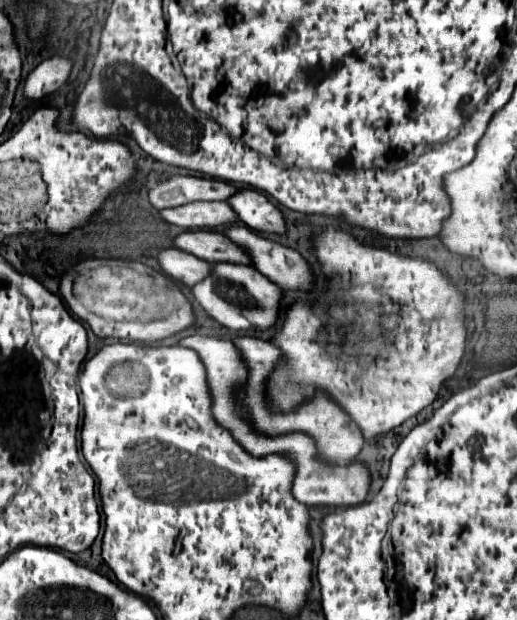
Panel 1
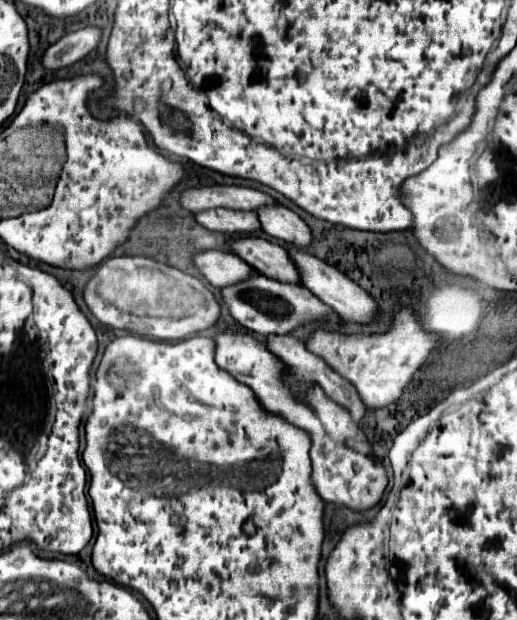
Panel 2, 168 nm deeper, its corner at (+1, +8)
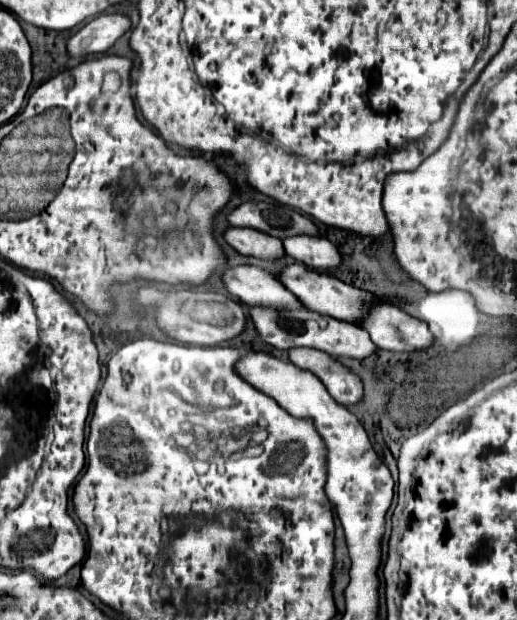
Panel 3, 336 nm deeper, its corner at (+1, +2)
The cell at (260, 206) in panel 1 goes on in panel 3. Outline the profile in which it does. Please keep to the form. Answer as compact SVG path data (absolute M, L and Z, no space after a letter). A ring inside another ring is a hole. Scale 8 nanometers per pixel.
M297 235L297 237L285 239L283 247L291 259L295 259L297 263L303 263L309 269L325 271L325 269L337 269L341 265L339 249L325 237Z

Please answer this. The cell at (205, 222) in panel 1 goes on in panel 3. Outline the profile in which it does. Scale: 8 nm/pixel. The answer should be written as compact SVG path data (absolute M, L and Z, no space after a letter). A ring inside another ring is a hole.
M227 229L225 239L241 255L251 255L263 261L279 261L285 257L283 241L271 235L265 235L257 229Z

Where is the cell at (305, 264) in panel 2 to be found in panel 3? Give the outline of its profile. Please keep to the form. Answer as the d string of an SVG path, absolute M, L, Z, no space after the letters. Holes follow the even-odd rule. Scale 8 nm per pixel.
M389 303L373 307L373 311L361 321L361 327L371 335L377 347L395 353L427 349L435 339L425 321L411 317Z

